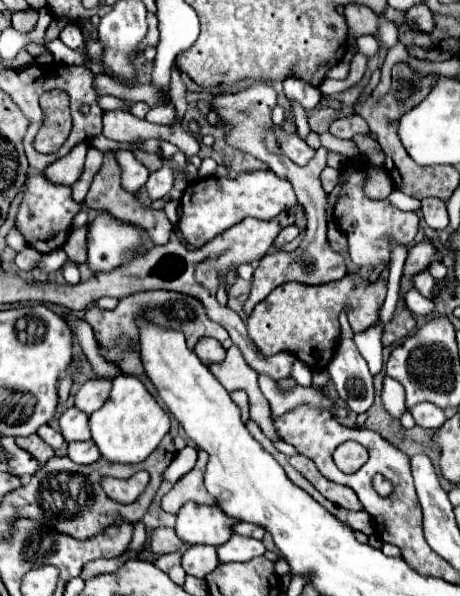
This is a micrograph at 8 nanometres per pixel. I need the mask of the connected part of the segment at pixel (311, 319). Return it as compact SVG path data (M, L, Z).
M347 274L331 284L307 286L287 282L277 286L263 302L259 302L247 320L247 330L255 346L267 354L289 352L305 362L313 372L329 366L339 340L339 314L347 308L347 318L353 332L365 332L379 322L379 312L385 302L387 280L369 282L359 274Z

